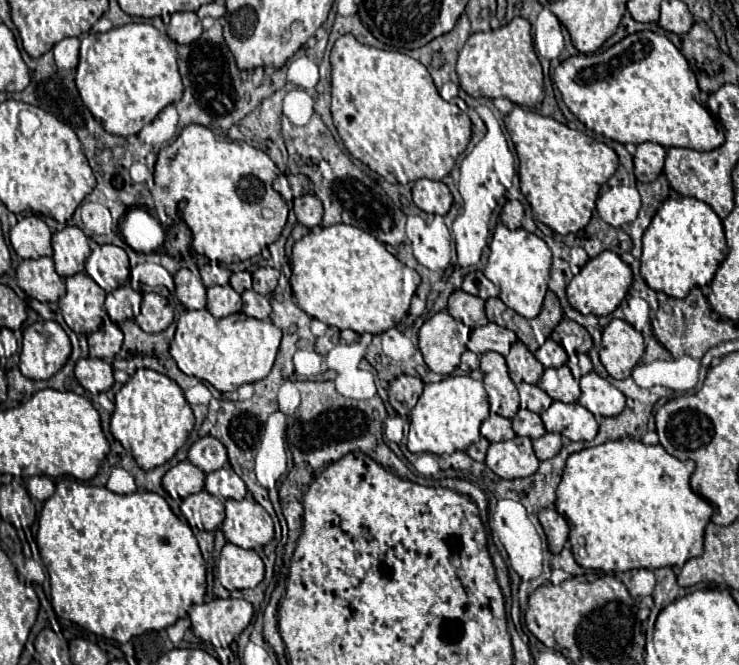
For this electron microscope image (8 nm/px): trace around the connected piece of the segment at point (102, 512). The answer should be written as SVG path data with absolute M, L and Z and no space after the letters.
M62 478L56 484L56 492L52 498L46 500L42 512L40 512L40 530L38 530L38 550L42 556L42 562L50 574L51 584L51 604L54 612L60 618L66 618L74 624L80 624L82 628L98 634L98 636L106 636L112 638L120 644L128 642L132 636L142 634L142 632L150 632L150 630L164 630L166 626L172 626L178 622L178 618L186 618L190 606L194 604L202 604L204 602L204 594L206 594L206 566L204 566L204 558L200 554L198 542L192 534L192 528L186 522L180 522L180 518L170 510L168 502L152 492L134 492L134 494L114 494L108 488L100 488L100 486L84 486L74 482L72 478Z

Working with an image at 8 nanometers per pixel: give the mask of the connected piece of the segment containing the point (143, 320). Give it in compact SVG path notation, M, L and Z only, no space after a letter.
M148 292L142 300L142 310L134 322L144 332L162 332L166 330L174 320L174 310L168 306L168 300L160 294Z

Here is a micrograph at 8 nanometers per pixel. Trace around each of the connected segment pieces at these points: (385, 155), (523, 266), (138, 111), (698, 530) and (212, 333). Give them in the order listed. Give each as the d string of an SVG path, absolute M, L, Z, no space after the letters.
M346 34L346 36L342 36L342 38L338 38L338 40L334 42L334 48L332 48L332 52L330 52L330 62L332 62L332 118L334 118L334 126L336 126L342 142L344 142L344 146L348 148L348 152L350 152L354 158L358 158L360 162L364 162L370 170L374 170L376 174L380 174L380 176L382 176L384 180L388 180L388 182L404 182L402 176L406 176L408 182L416 182L416 180L420 180L420 178L442 180L444 176L450 174L450 170L452 170L454 164L456 164L456 158L466 150L466 146L468 146L468 142L470 142L472 122L470 122L468 114L464 114L456 104L446 102L446 100L438 94L438 90L436 90L436 86L434 86L428 70L426 70L418 60L414 60L414 58L402 54L402 52L378 50L378 48L374 48L374 46L360 44L352 34Z
M504 224L496 226L490 242L490 256L488 266L484 268L484 276L500 288L500 300L506 302L506 306L510 306L514 312L522 314L524 318L536 318L540 314L544 294L548 290L550 266L552 252L542 238L526 232L524 228L508 230Z
M130 24L130 28L112 28L106 34L88 34L82 38L80 62L76 68L76 86L84 106L104 126L108 134L132 136L150 124L160 110L182 98L182 80L176 66L176 52L168 46L166 38L152 24Z
M634 438L604 442L572 454L556 490L556 510L570 522L574 560L590 570L628 572L638 568L656 570L664 566L682 566L686 560L700 556L704 552L704 528L714 508L708 500L692 492L690 474L694 468L694 462L680 462L660 444L646 446Z
M206 308L188 310L178 318L170 354L178 368L198 380L206 380L220 392L238 390L246 382L258 382L272 370L282 330L270 320L256 320L242 312L226 318L214 318Z

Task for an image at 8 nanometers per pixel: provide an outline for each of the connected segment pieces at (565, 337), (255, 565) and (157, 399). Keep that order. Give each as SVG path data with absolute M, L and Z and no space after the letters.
M562 320L555 331L561 336L560 343L568 356L568 362L578 362L578 354L586 353L593 347L593 341L587 330L572 320Z
M230 542L218 560L218 580L226 590L256 588L264 578L264 562L256 550L244 550Z
M140 368L134 376L118 390L116 410L111 415L110 431L136 460L142 470L152 470L168 462L176 450L180 450L194 426L194 414L186 402L180 386L168 376Z

